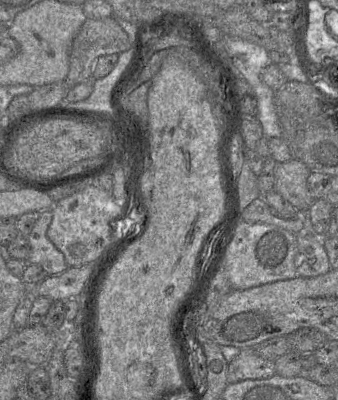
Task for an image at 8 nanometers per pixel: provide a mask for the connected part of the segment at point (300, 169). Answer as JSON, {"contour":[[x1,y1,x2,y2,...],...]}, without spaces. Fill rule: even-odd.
{"contour":[[292,158,284,163,276,162,273,190,290,202,299,213,307,213,314,201,307,186,310,172,309,168,297,159]]}

